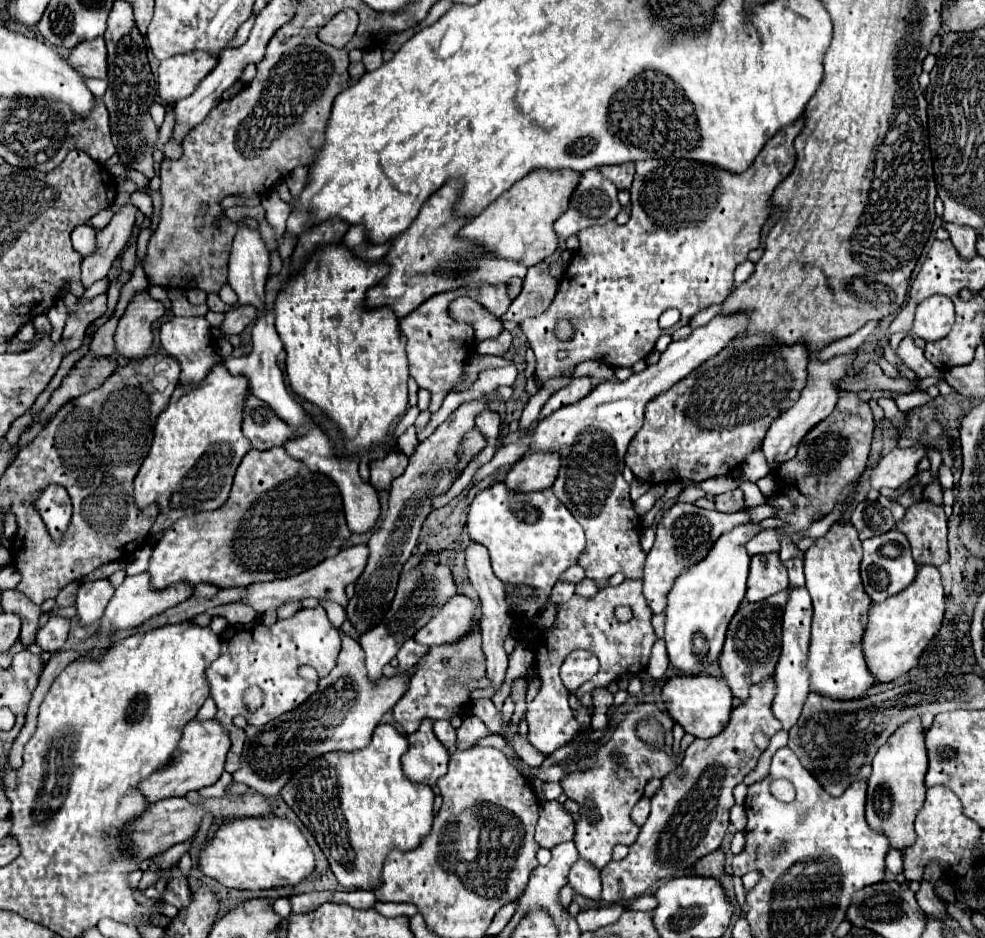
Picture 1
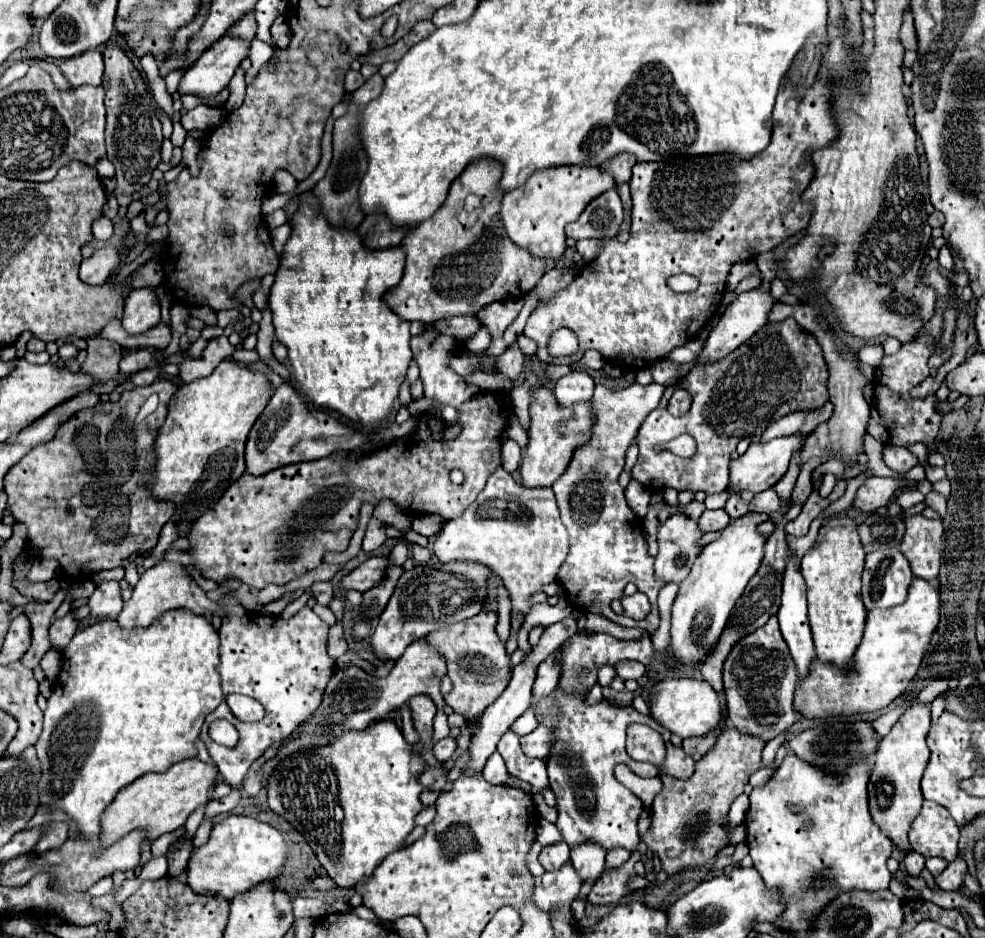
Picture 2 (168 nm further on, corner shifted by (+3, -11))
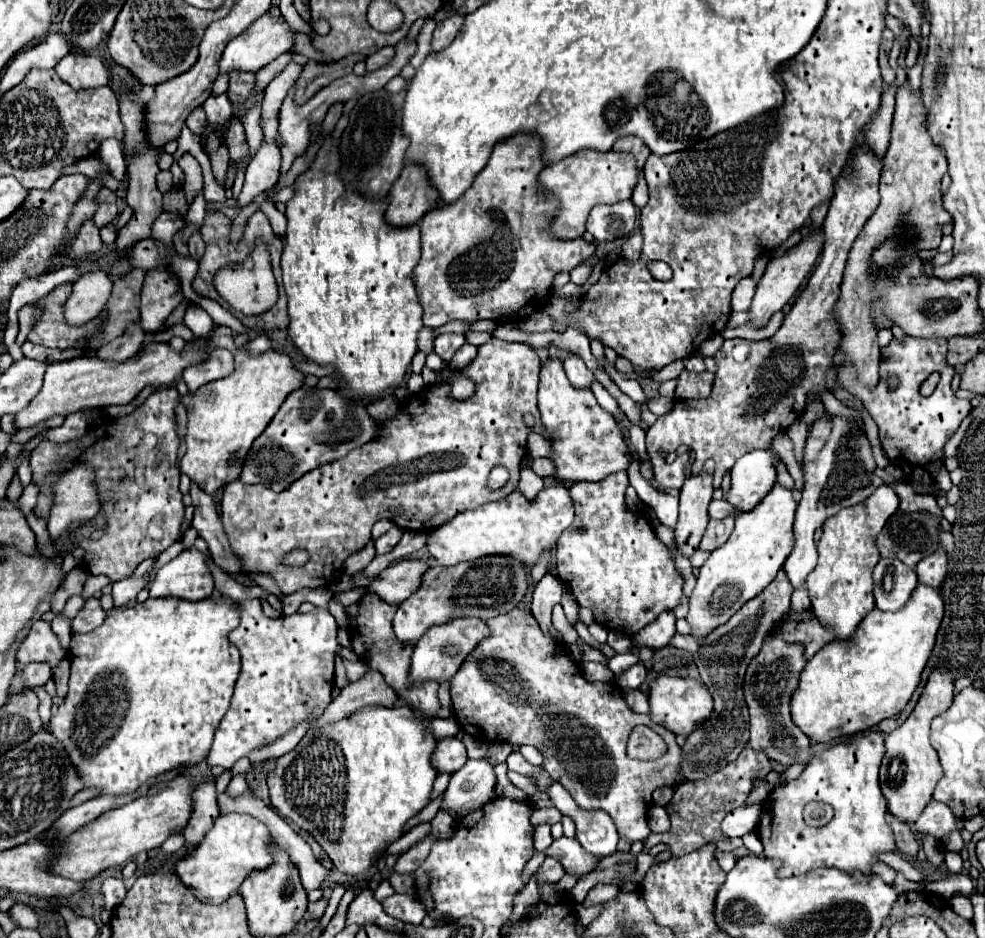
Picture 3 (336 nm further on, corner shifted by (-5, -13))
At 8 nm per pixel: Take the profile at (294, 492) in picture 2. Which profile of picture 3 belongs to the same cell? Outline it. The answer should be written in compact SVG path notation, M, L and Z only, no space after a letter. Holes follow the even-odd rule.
M490 339L478 347L474 361L460 373L476 383L476 391L470 399L452 399L450 387L442 383L424 387L420 393L412 395L392 419L376 425L376 439L352 449L344 459L316 467L282 493L274 493L264 485L248 487L240 481L228 483L222 497L222 523L232 551L244 563L244 571L270 575L284 595L292 595L300 589L328 587L340 579L344 561L370 541L370 529L378 519L390 519L404 531L428 533L466 509L508 497L518 485L518 465L528 455L530 429L524 425L522 415L532 413L536 417L532 431L548 439L536 405L540 359L530 345ZM496 465L504 465L510 471L510 481L498 491L488 491L486 479ZM296 547L310 549L310 561L304 567L282 565L284 555Z

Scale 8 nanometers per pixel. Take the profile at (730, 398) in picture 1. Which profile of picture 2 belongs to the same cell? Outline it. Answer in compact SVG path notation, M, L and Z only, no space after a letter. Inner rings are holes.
M792 317L780 323L766 323L756 335L752 335L748 343L740 345L724 359L712 365L698 365L678 385L668 387L658 409L646 417L638 431L636 441L640 455L632 467L632 479L648 489L672 487L676 491L704 491L706 495L726 491L730 485L730 455L736 451L740 439L754 435L760 437L768 425L792 411L804 407L822 407L828 401L828 367L818 341L800 331L800 325ZM676 387L682 387L692 395L692 407L682 417L672 417L666 411L668 399ZM682 433L688 433L696 439L698 447L692 457L682 458L668 449L658 449L662 443L668 443Z

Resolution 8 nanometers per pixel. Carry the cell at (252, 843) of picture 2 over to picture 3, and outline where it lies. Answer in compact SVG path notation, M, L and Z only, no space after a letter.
M240 813L218 815L206 839L200 841L200 847L176 863L176 875L202 903L224 903L228 895L242 885L250 871L266 869L272 863L270 843L272 837L258 819Z

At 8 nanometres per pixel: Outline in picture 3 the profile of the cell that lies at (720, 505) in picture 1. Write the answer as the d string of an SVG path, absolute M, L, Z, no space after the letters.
M732 515L724 517L720 521L710 519L708 521L708 527L706 527L704 535L702 535L702 541L700 541L700 547L698 549L712 553L714 549L718 549L720 545L724 545L728 541L732 529L734 529L734 517Z

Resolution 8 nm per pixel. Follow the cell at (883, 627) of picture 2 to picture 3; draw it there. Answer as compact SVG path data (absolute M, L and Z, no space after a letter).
M918 585L900 611L884 613L880 609L872 609L848 639L836 639L822 647L820 653L806 663L800 687L796 687L796 695L792 695L792 721L796 727L800 727L800 731L804 731L812 741L828 743L842 735L862 733L880 721L898 715L920 685L920 675L932 653L942 613L944 601L940 593L932 587Z

